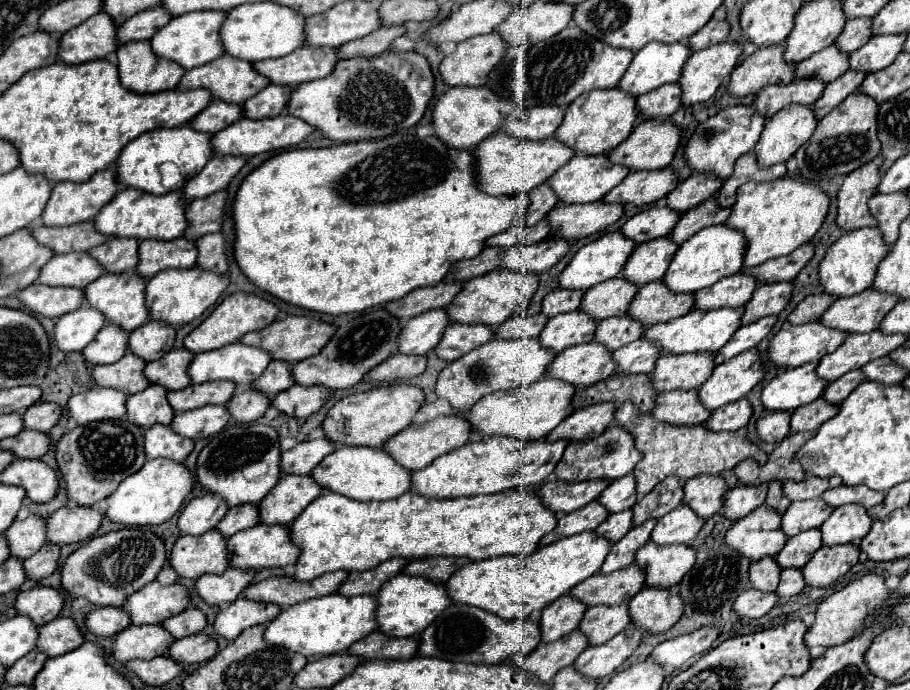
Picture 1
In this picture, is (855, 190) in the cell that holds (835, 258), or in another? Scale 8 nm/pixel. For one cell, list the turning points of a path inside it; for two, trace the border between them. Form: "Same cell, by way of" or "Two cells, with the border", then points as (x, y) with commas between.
Two cells, with the border (843, 232), (853, 231), (864, 227), (877, 226)

